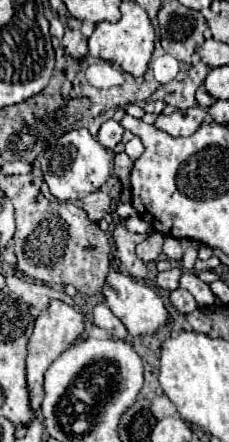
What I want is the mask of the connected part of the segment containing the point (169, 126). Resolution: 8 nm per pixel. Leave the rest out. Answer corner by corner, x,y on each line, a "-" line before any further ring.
193,106
193,108
185,108
185,110
175,110
169,116
159,114
159,120
155,122
155,126
171,136
191,136
203,122
205,122
207,110

